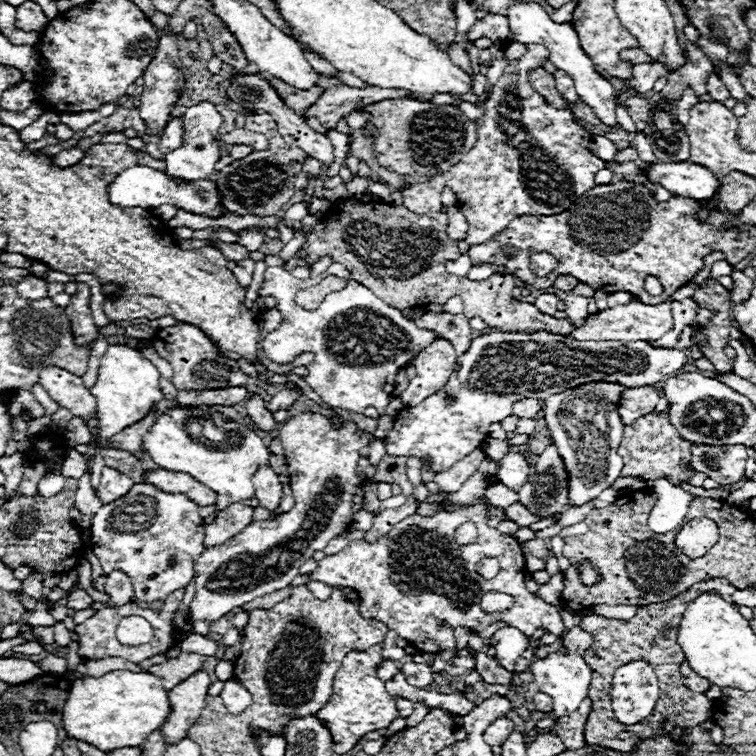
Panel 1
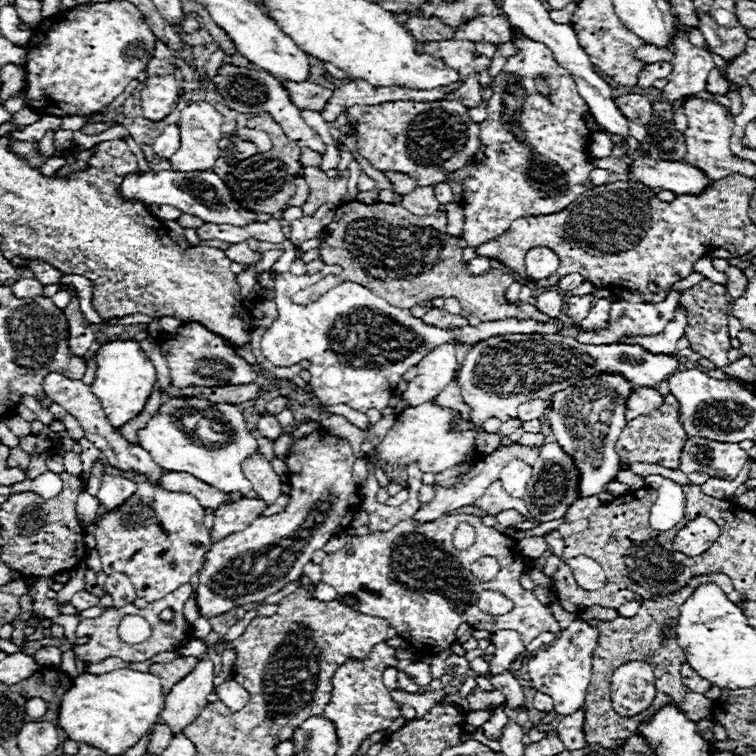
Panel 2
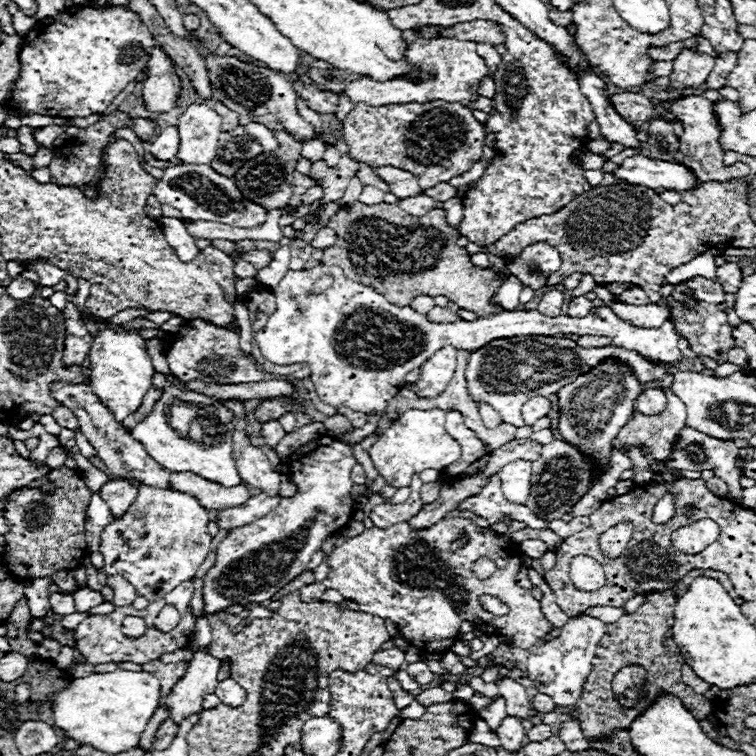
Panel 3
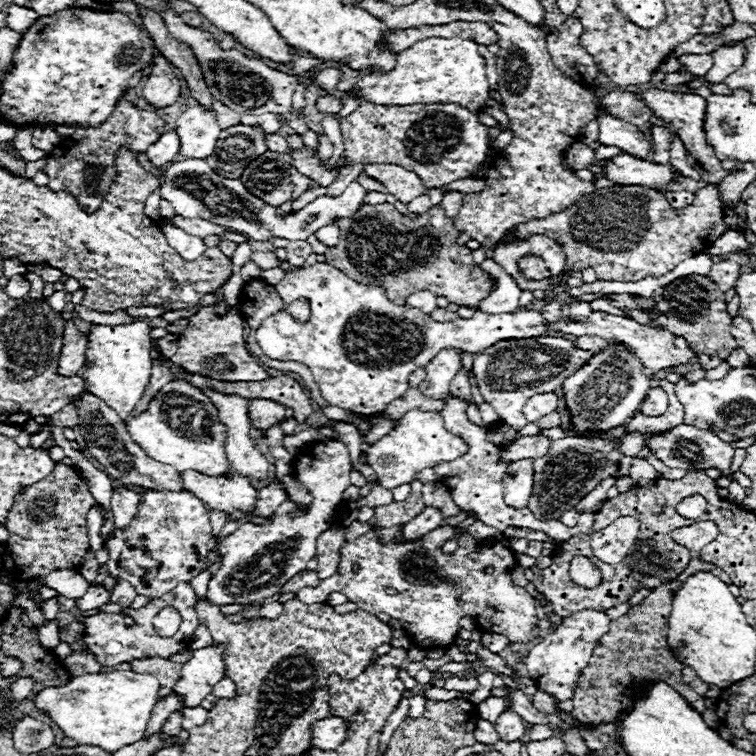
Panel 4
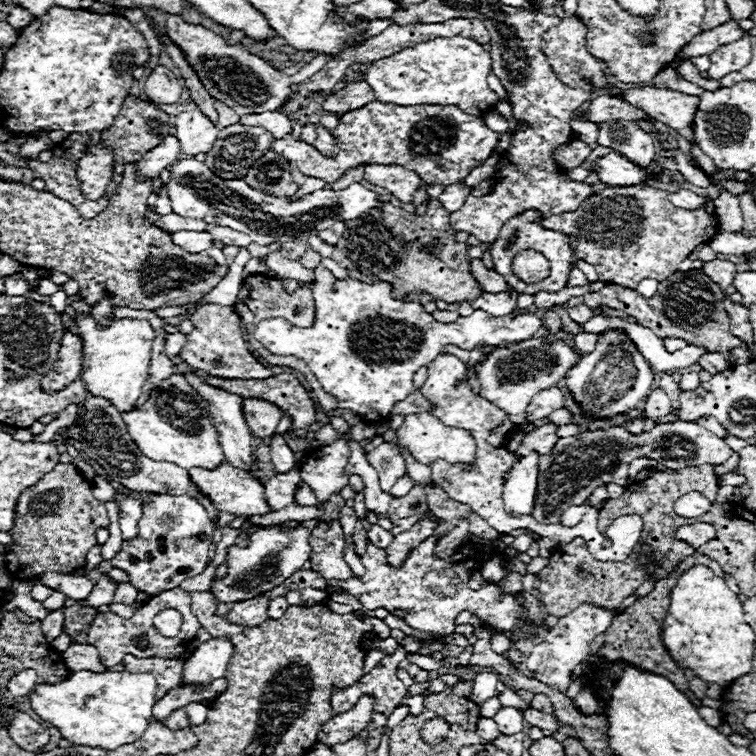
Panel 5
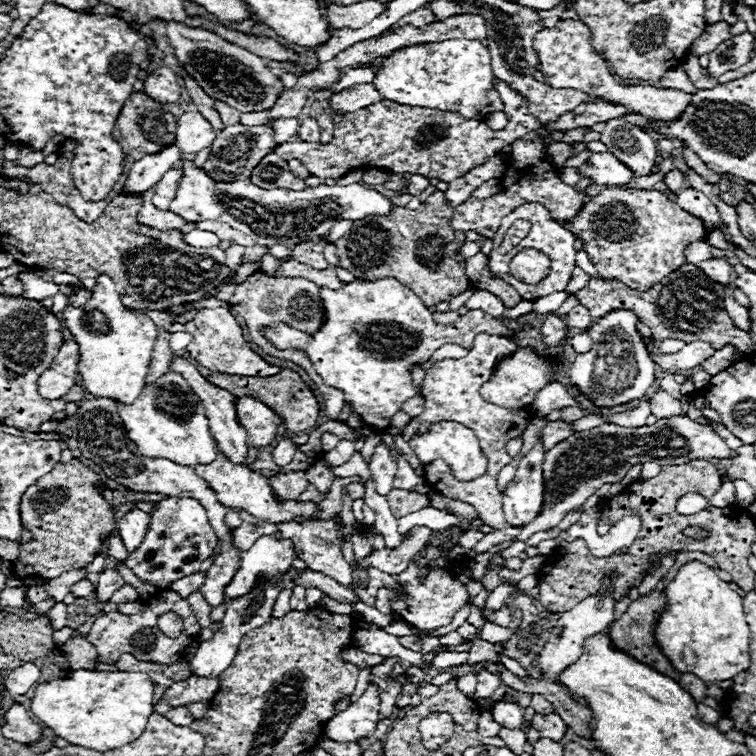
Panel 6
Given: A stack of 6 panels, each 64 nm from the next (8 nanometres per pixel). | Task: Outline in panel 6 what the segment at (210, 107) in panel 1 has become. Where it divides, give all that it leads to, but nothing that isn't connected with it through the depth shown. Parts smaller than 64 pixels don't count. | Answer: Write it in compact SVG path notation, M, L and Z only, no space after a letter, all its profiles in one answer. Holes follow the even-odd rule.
M184 112L176 122L176 144L182 154L196 154L210 148L216 130L200 112Z

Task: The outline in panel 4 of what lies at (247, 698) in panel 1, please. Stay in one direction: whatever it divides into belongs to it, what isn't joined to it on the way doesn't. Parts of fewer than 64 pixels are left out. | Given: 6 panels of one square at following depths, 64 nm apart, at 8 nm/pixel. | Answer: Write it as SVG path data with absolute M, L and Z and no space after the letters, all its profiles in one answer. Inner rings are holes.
M222 678L216 686L214 686L214 692L212 692L216 698L234 698L236 696L236 686L230 678Z

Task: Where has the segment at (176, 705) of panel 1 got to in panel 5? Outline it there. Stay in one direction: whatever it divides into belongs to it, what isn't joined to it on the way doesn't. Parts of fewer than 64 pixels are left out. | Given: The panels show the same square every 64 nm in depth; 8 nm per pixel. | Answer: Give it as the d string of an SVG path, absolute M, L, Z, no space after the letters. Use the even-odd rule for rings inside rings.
M212 638L198 646L194 654L184 662L182 686L210 686L216 678L222 678L232 656L232 644L228 638Z

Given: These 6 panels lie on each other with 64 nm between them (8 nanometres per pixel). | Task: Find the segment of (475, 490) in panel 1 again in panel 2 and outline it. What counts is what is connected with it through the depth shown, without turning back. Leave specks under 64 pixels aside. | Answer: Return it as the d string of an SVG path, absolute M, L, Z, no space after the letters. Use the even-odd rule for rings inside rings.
M512 444L512 446L502 446L498 452L494 452L494 454L488 454L488 456L484 456L474 468L472 468L472 472L470 474L466 474L464 478L462 478L462 482L458 484L458 486L454 486L454 488L442 488L442 486L436 486L436 496L434 496L434 500L432 502L426 502L426 504L422 504L420 506L420 510L414 514L414 520L418 520L418 522L422 522L422 520L434 520L436 516L442 516L442 514L448 514L450 510L456 510L456 508L464 508L464 506L470 506L474 500L478 500L482 494L484 494L484 490L494 482L494 480L498 480L498 474L500 474L500 470L512 460L512 458L522 458L522 460L526 460L530 466L536 462L536 458L538 458L538 448L530 448L530 446L520 446L520 444Z

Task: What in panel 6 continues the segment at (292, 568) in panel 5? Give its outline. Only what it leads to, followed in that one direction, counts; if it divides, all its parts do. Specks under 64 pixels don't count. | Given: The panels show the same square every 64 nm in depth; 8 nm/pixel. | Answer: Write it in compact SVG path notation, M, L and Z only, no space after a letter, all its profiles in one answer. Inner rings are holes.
M272 534L260 536L250 550L240 552L240 566L224 588L228 600L240 598L252 592L262 580L274 580L278 574L292 570L296 548L286 538L274 538Z

